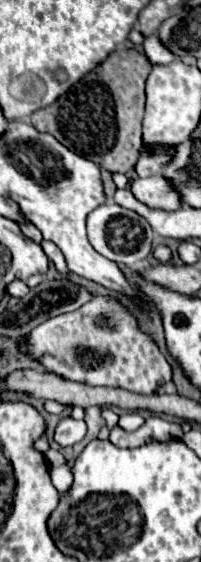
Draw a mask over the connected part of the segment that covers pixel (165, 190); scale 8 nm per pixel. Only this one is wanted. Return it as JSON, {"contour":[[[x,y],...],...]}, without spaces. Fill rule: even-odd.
{"contour":[[[163,176],[135,178],[131,182],[131,192],[139,202],[147,204],[149,208],[159,208],[159,210],[181,208],[181,200],[177,200],[177,192],[173,192],[173,186]]]}

